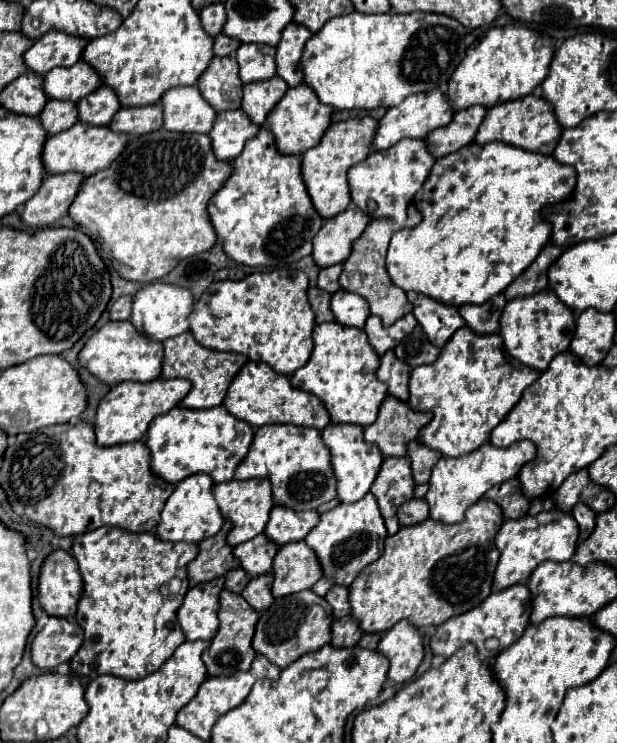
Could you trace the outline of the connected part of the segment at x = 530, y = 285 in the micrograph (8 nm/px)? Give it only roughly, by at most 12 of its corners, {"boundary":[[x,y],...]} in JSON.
{"boundary":[[563,248],[545,250],[505,290],[513,300],[547,288],[547,268]]}

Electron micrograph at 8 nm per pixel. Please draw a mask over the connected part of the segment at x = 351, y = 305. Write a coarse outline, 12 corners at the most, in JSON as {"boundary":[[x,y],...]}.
{"boundary":[[357,294],[331,296],[335,322],[363,328],[369,304]]}

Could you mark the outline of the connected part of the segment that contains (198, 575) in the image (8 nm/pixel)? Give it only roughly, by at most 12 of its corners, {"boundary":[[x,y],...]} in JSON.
{"boundary":[[231,522],[199,544],[187,566],[191,586],[239,566],[227,544]]}

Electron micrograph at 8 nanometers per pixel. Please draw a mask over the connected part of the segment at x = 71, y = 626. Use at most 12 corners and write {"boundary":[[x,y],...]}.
{"boundary":[[49,616],[31,642],[37,668],[71,660],[81,628]]}

